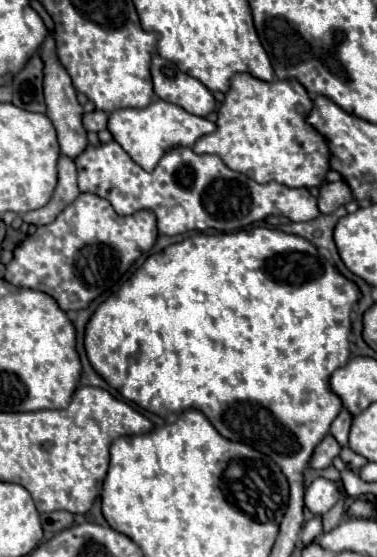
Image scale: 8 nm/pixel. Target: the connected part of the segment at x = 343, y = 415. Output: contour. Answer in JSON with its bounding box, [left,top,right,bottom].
[329,410,351,446]

